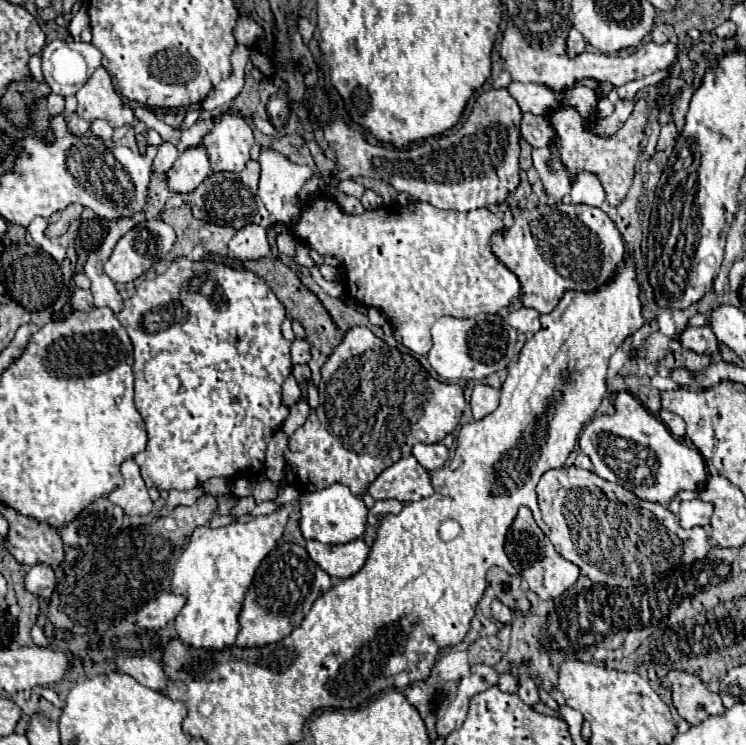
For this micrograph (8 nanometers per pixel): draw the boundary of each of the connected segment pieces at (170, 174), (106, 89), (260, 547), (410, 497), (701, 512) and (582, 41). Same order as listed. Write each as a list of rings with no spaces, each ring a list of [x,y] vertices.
[[[194,146],[178,156],[174,166],[166,172],[168,188],[172,194],[190,194],[210,174],[206,148]]]
[[[102,66],[96,68],[88,82],[76,92],[76,100],[78,100],[76,114],[88,122],[102,118],[112,128],[120,128],[136,120],[132,108],[116,94],[112,78]]]
[[[276,482],[276,484],[278,484],[278,496],[274,498],[274,504],[278,508],[272,514],[256,516],[246,524],[228,524],[228,526],[222,526],[222,528],[202,526],[202,528],[194,530],[186,550],[182,552],[182,556],[176,562],[176,568],[174,568],[174,574],[172,574],[172,584],[170,584],[170,592],[186,596],[186,604],[174,620],[176,632],[178,632],[182,642],[186,642],[194,648],[214,648],[214,650],[222,650],[224,646],[230,646],[230,644],[236,642],[238,614],[242,610],[244,596],[246,596],[246,592],[252,584],[256,568],[260,566],[260,562],[272,552],[272,548],[282,538],[284,528],[288,524],[288,514],[292,510],[300,508],[300,492],[294,490],[292,486],[284,484],[284,482]]]
[[[408,456],[386,468],[368,488],[368,494],[374,500],[394,498],[400,502],[418,502],[432,496],[434,490],[428,470],[424,470],[414,456]]]
[[[690,500],[690,502],[682,502],[680,506],[680,526],[682,528],[694,528],[694,526],[702,526],[706,528],[710,522],[710,504],[702,502],[702,500]]]
[[[572,28],[570,36],[568,36],[568,52],[578,54],[578,52],[584,52],[584,50],[586,50],[586,38],[576,28]]]

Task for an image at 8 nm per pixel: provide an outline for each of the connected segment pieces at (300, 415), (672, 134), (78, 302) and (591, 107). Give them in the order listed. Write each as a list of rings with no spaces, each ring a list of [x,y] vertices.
[[[301,396],[300,400],[289,408],[289,415],[284,421],[282,431],[291,436],[308,418],[311,408],[308,402]]]
[[[673,122],[663,125],[655,148],[656,151],[663,151],[669,146],[674,146],[677,136],[678,131]]]
[[[76,288],[74,296],[72,296],[72,308],[74,310],[90,310],[90,308],[94,308],[92,292]]]
[[[578,86],[576,90],[566,90],[562,104],[566,108],[574,108],[584,120],[594,120],[596,118],[596,92],[586,88],[586,86]]]

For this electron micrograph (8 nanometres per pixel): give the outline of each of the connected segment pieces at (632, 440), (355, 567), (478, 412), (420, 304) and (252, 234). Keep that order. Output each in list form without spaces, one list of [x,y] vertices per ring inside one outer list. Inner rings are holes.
[[[620,392],[614,402],[614,414],[604,414],[600,418],[592,418],[582,434],[580,434],[580,446],[586,446],[584,452],[594,464],[594,472],[610,482],[618,482],[624,488],[630,488],[636,496],[654,500],[658,504],[668,504],[680,490],[702,490],[706,486],[706,464],[702,460],[702,454],[694,448],[688,448],[686,444],[674,440],[670,430],[628,392]],[[622,438],[628,442],[626,446],[646,446],[646,462],[638,464],[638,456],[634,462],[616,462],[618,456],[614,456],[614,440]],[[612,446],[612,452],[610,448]],[[604,458],[612,458],[612,462],[606,462]]]
[[[362,538],[346,542],[346,544],[336,544],[336,546],[326,546],[316,540],[310,540],[306,544],[306,550],[310,558],[332,578],[350,578],[354,576],[366,562],[370,548]]]
[[[476,384],[474,392],[472,392],[472,398],[470,398],[474,420],[480,420],[486,414],[490,414],[492,410],[496,410],[498,408],[498,398],[500,398],[500,390],[496,390],[492,386]]]
[[[316,196],[302,210],[296,222],[292,222],[292,236],[320,256],[332,256],[340,264],[344,274],[344,286],[348,294],[360,304],[374,306],[386,314],[394,330],[400,332],[402,344],[416,354],[428,354],[432,348],[430,328],[442,316],[470,318],[480,312],[496,314],[500,308],[510,306],[520,294],[518,278],[498,262],[498,258],[488,248],[488,238],[502,230],[504,222],[496,218],[488,208],[478,208],[470,212],[440,210],[430,204],[412,202],[406,206],[390,204],[380,210],[364,212],[360,216],[346,214],[334,200],[326,196]]]
[[[248,224],[240,228],[228,242],[228,248],[230,248],[230,256],[240,260],[258,260],[270,254],[266,230],[258,224]]]

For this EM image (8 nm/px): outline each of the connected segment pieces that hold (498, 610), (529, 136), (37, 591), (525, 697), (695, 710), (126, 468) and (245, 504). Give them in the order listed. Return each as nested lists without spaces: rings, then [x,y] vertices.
[[[500,600],[492,602],[492,616],[494,616],[494,620],[498,620],[502,624],[512,622],[512,610],[508,606],[504,606]]]
[[[524,114],[520,120],[520,132],[526,142],[530,142],[534,148],[550,146],[554,142],[554,128],[546,120],[546,116],[536,114]]]
[[[34,564],[26,574],[26,590],[34,596],[50,598],[54,592],[54,572],[48,564]]]
[[[527,679],[518,688],[520,699],[531,707],[541,702],[538,687],[533,679]]]
[[[670,670],[662,686],[672,694],[672,702],[678,710],[678,714],[690,724],[696,726],[704,722],[708,716],[714,714],[724,714],[724,704],[720,696],[702,682],[698,674],[692,672],[680,672],[680,670]]]
[[[128,458],[124,464],[122,464],[122,476],[124,476],[124,484],[114,488],[110,494],[108,494],[108,500],[116,506],[120,506],[126,514],[136,514],[136,516],[142,516],[142,514],[148,514],[152,510],[152,500],[148,496],[148,488],[140,476],[140,468],[138,464]]]
[[[250,496],[250,498],[240,498],[240,500],[236,502],[236,506],[234,506],[228,514],[230,514],[230,516],[242,516],[242,514],[250,514],[252,508],[254,508],[254,498],[252,498],[252,496]]]

